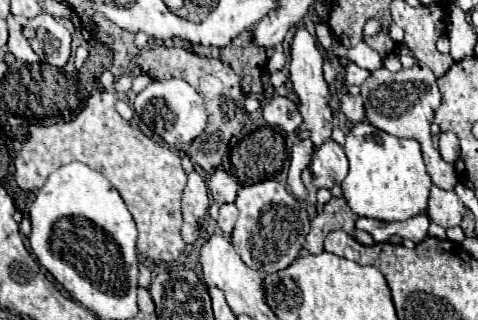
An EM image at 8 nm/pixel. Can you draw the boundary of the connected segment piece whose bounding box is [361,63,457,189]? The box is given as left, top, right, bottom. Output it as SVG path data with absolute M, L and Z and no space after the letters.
M415 63L411 69L401 69L397 73L391 73L385 67L377 69L363 83L361 97L365 101L367 121L371 125L375 125L377 129L381 129L389 135L415 139L415 141L421 143L421 151L423 151L423 159L425 159L429 177L437 187L453 189L453 185L457 185L453 163L443 161L439 149L433 145L433 137L431 137L429 127L431 127L431 121L433 121L433 113L441 103L441 93L437 89L435 75L427 65Z

